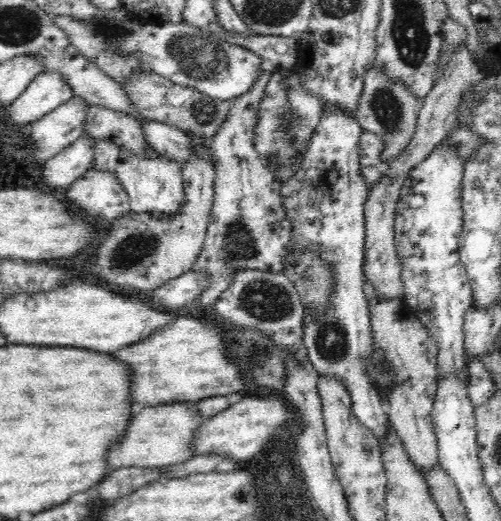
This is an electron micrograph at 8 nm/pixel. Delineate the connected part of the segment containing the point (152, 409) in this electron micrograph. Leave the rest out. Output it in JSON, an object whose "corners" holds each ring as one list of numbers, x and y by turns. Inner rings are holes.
{"corners":[[166,402,164,404,156,404,154,406,146,406,137,408,130,416,130,424,126,428,124,438,121,438,108,452,107,465,110,469,123,468,131,466,139,466,139,468,155,468,165,467,168,465,183,463,189,461,195,456,191,444,193,443,195,432,205,421,203,416,200,416,198,407,195,402]]}

